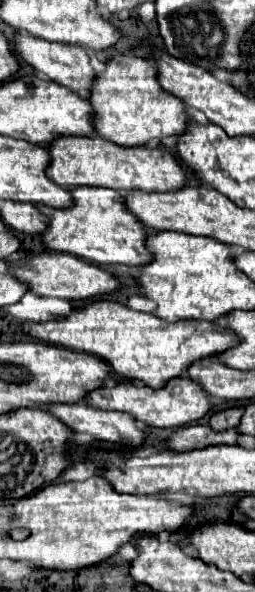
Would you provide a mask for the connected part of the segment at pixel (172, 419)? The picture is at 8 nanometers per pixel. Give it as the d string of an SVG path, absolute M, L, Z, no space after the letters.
M188 376L174 378L174 380L170 380L170 384L166 384L166 388L160 388L160 390L142 386L142 384L132 384L132 382L118 384L112 388L108 388L108 386L98 388L98 392L90 392L88 404L94 408L102 408L102 410L128 412L138 422L146 422L148 426L156 426L156 428L176 428L176 426L196 422L196 420L204 418L214 406L210 396L204 392L204 388L196 380L190 380Z

